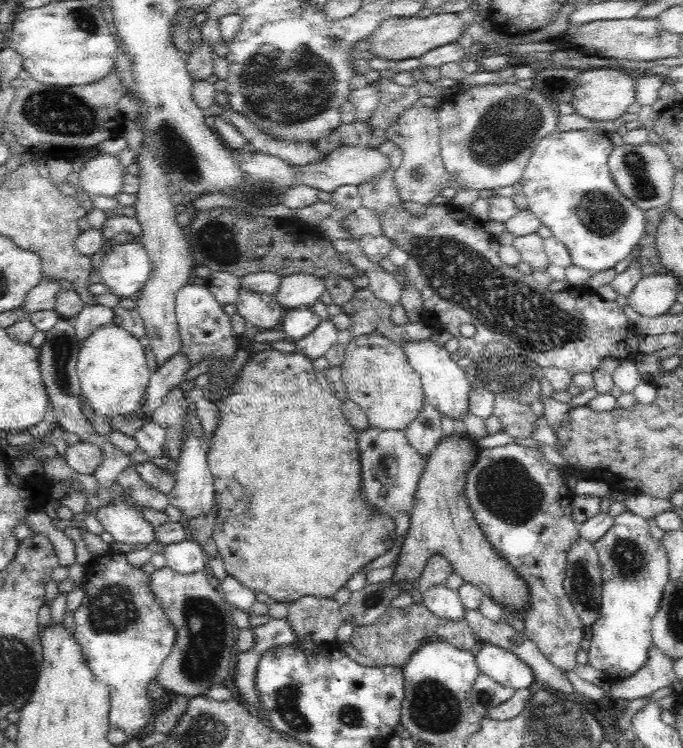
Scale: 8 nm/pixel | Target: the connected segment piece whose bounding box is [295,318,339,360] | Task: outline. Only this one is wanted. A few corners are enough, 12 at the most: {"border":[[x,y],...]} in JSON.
{"border":[[332,318],[321,320],[296,351],[312,360],[337,344]]}

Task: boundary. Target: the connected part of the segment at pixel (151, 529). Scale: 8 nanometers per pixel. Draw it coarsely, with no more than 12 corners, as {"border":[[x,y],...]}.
{"border":[[125,499],[94,514],[115,542],[155,540],[155,527]]}

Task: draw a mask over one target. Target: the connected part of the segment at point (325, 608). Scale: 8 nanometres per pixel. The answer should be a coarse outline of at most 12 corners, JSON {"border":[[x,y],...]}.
{"border":[[307,596],[287,605],[298,641],[334,644],[343,624],[334,598]]}

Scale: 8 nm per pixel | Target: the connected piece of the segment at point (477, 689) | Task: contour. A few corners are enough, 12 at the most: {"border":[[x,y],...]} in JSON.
{"border":[[480,673],[469,693],[483,719],[514,696],[515,690]]}

